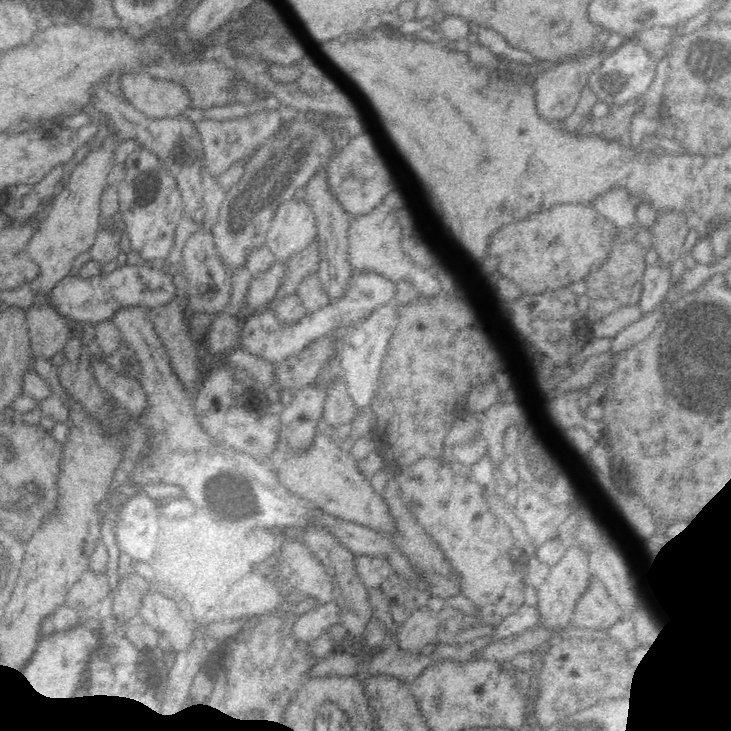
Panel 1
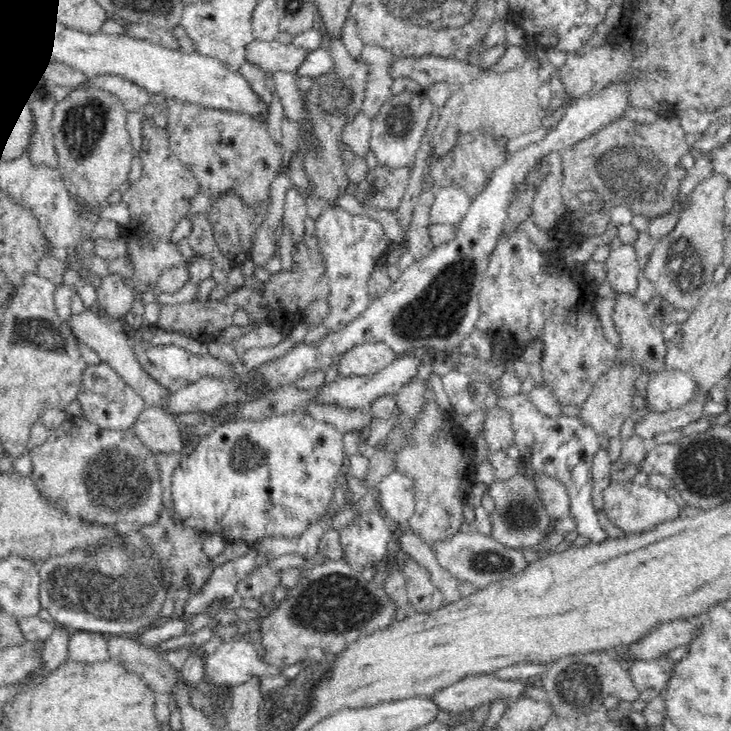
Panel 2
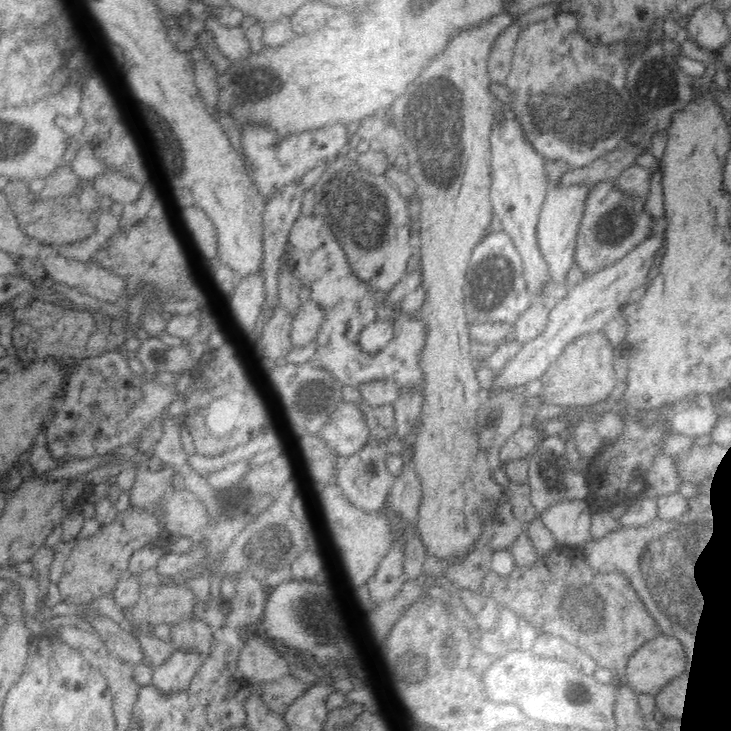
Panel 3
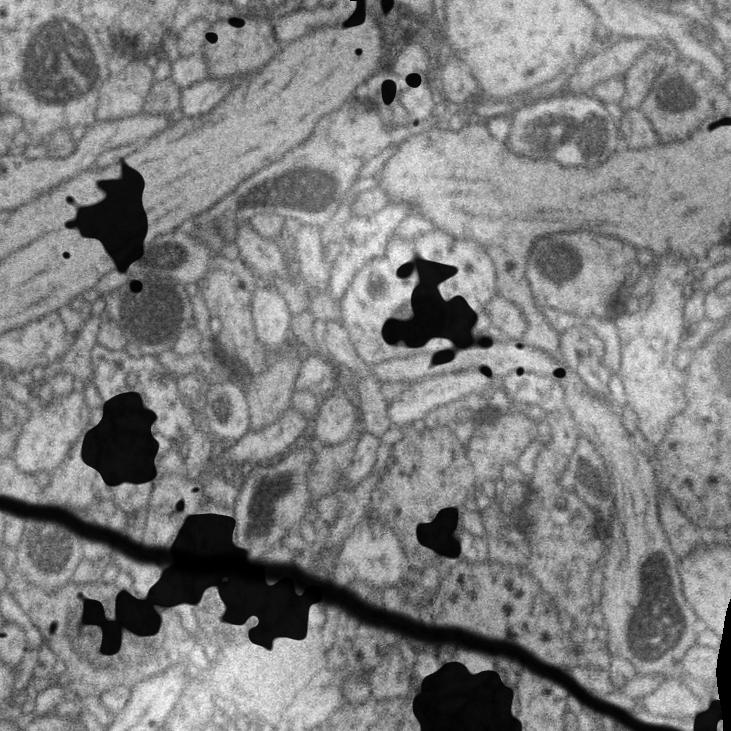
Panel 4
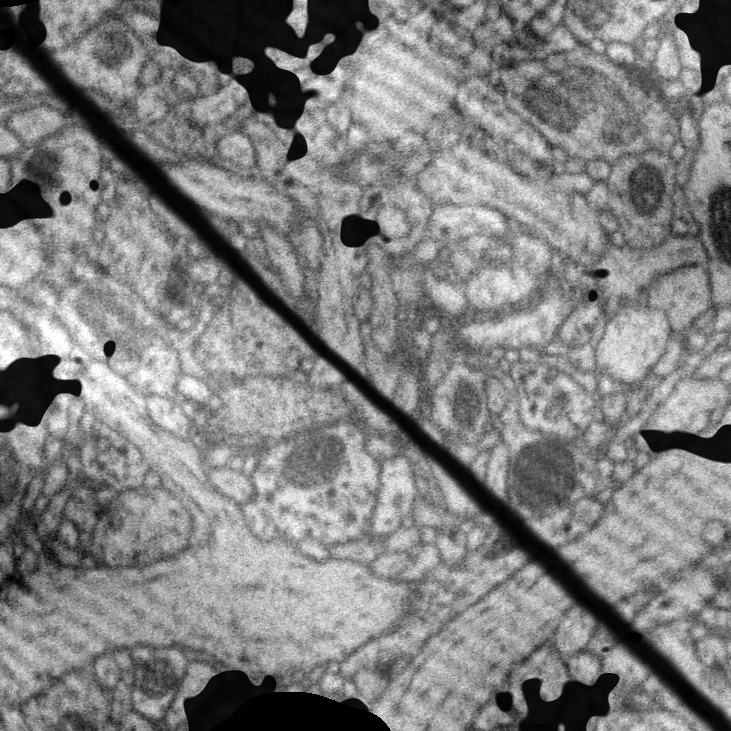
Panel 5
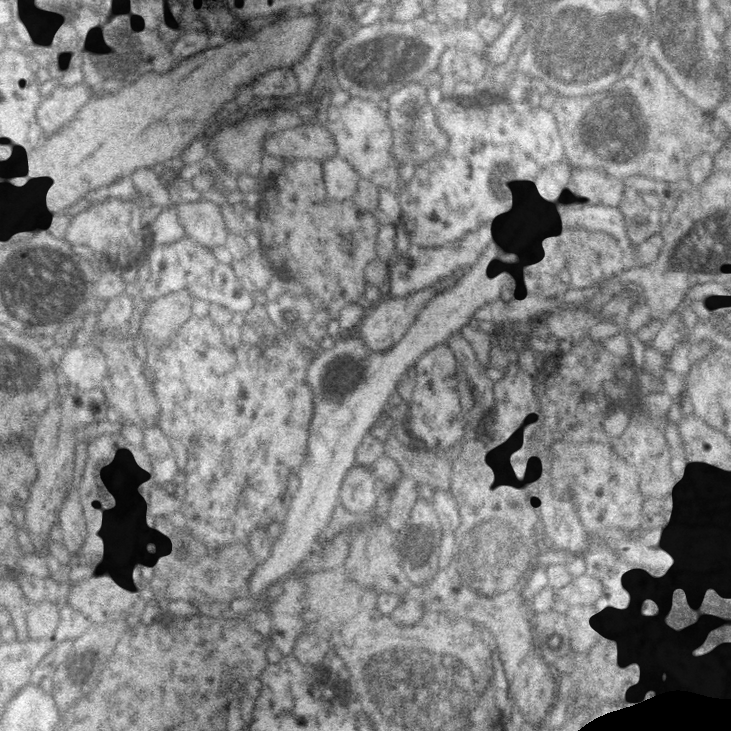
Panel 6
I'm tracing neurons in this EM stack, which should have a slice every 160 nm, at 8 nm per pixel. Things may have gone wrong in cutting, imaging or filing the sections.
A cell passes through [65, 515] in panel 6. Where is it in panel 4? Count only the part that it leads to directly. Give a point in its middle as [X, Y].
[10, 644]

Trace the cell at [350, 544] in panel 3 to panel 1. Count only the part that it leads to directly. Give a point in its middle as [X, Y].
[324, 475]

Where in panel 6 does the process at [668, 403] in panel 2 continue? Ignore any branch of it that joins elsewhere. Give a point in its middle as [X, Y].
[85, 366]

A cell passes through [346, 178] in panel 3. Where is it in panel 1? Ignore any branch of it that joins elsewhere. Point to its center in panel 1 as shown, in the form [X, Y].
[290, 159]

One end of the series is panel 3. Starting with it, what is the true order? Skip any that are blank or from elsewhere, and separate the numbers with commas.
3, 1, 5, 4, 2, 6

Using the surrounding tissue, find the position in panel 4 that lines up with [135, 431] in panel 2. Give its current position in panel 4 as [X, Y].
[548, 313]

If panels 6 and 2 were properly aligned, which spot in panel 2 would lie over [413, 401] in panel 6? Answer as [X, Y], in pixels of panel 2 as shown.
[371, 269]

